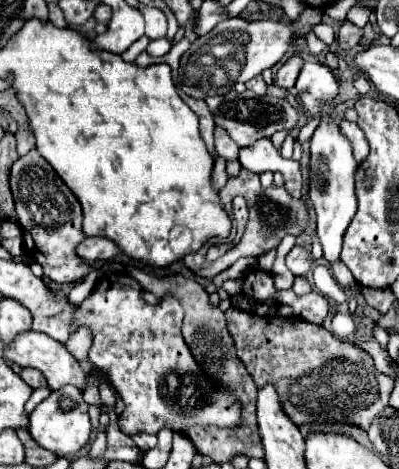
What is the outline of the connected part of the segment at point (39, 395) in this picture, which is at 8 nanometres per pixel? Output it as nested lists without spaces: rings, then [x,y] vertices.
[[[41,388],[41,390],[35,390],[33,394],[31,394],[31,400],[27,402],[27,414],[31,414],[33,410],[35,410],[35,406],[39,404],[39,402],[43,402],[47,396],[51,394],[51,390],[49,388]]]

